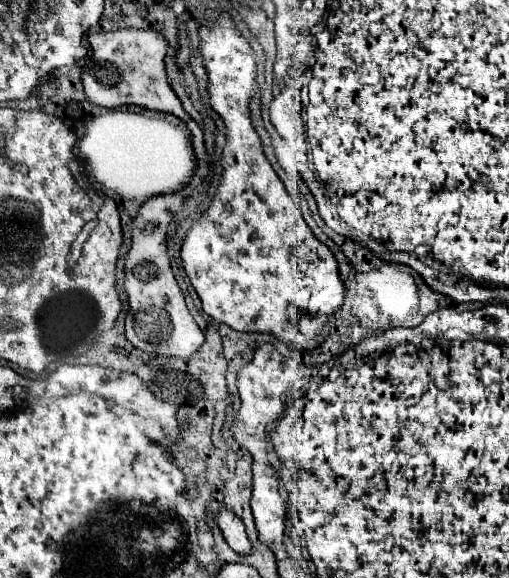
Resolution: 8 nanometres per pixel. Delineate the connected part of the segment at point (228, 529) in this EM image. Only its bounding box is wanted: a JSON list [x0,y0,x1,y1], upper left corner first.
[215,508,251,554]

